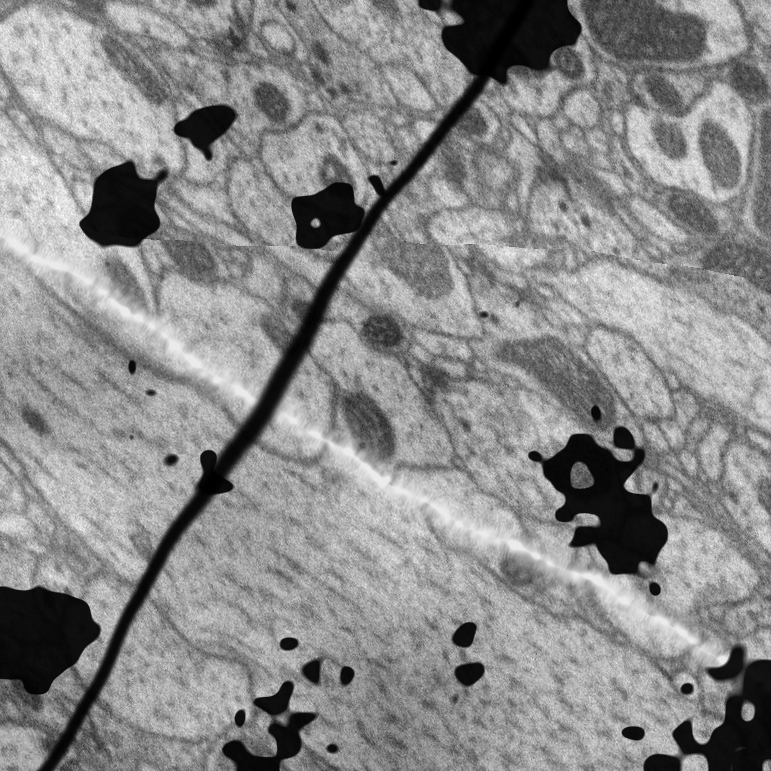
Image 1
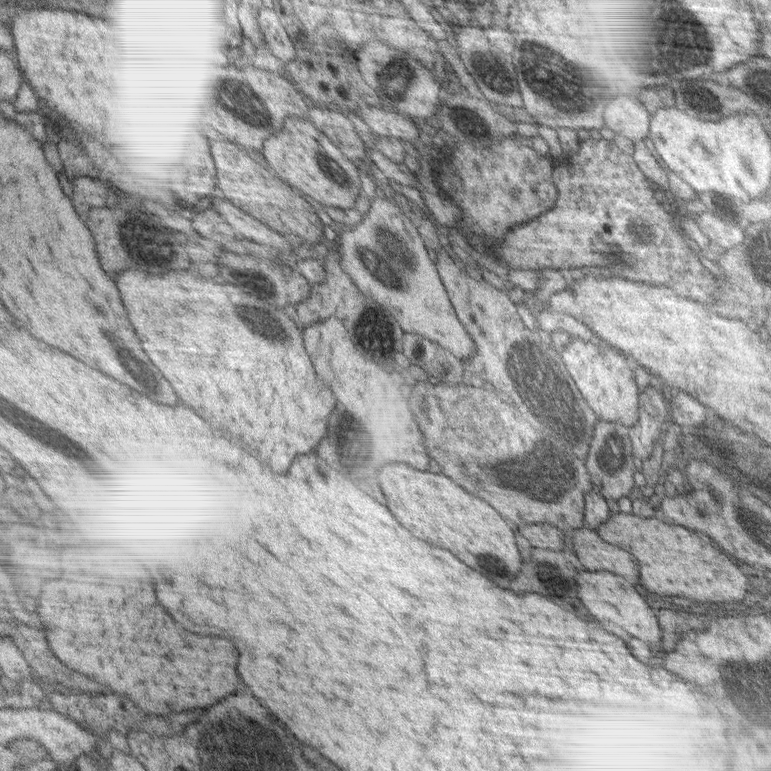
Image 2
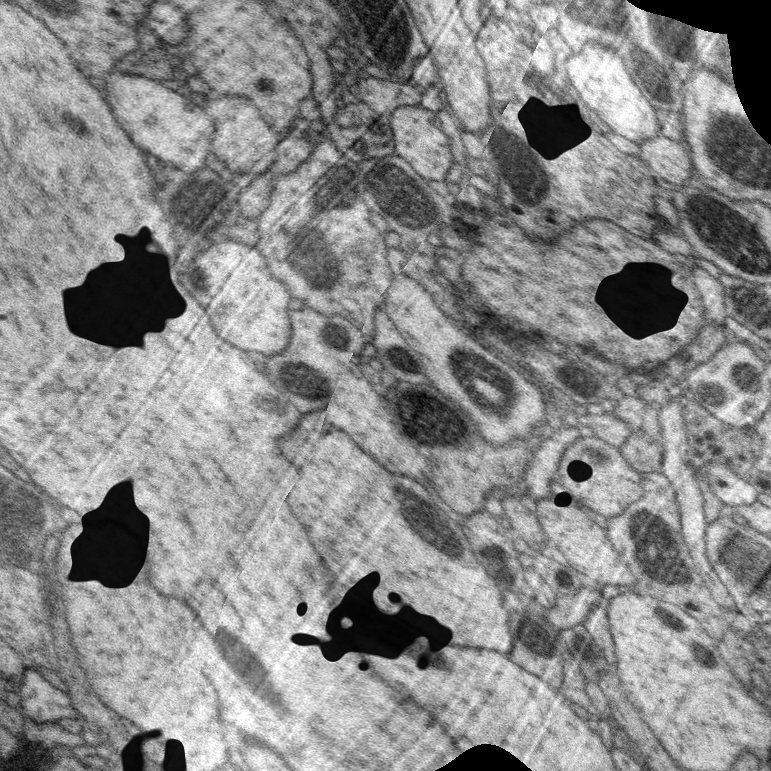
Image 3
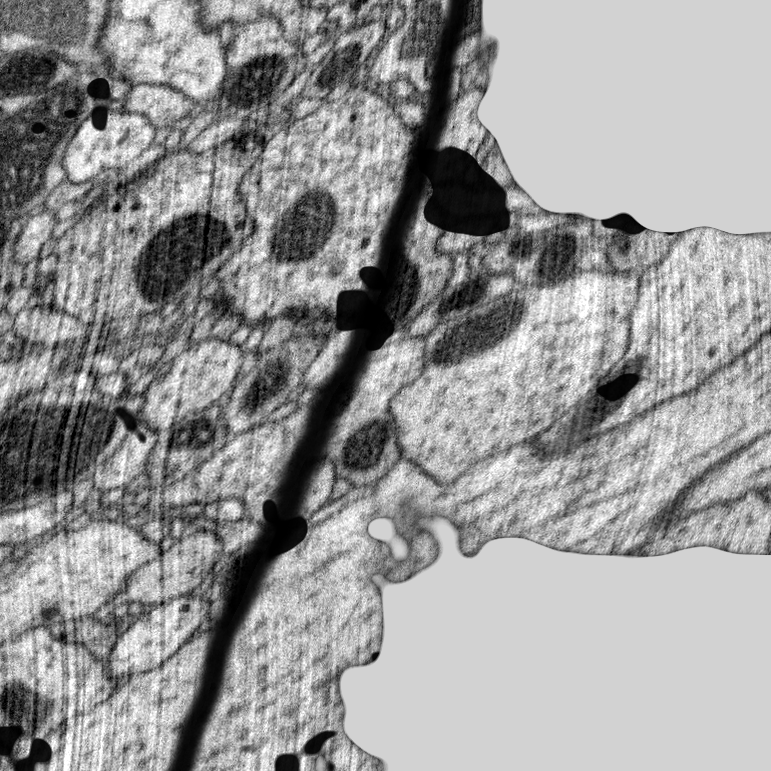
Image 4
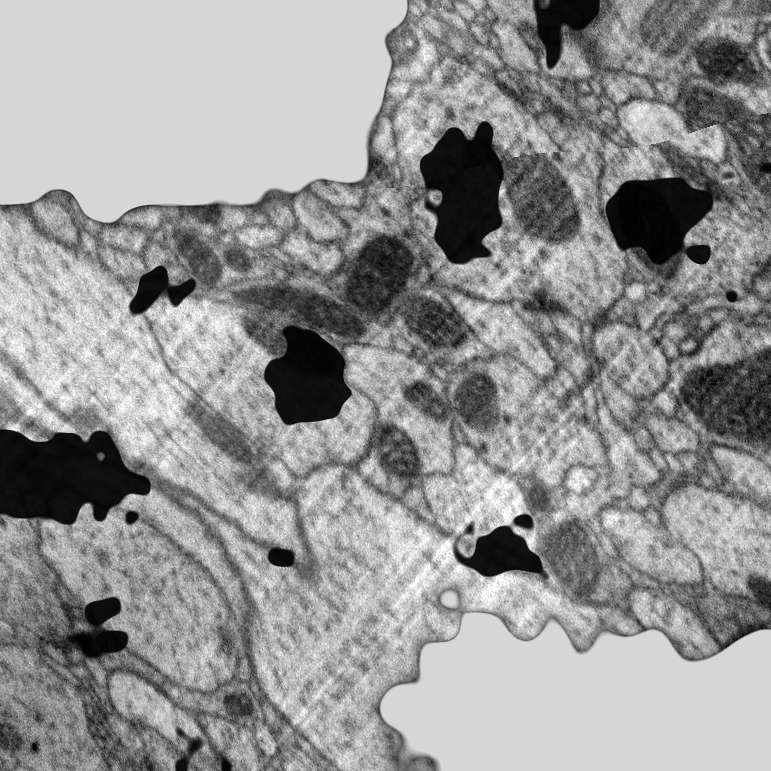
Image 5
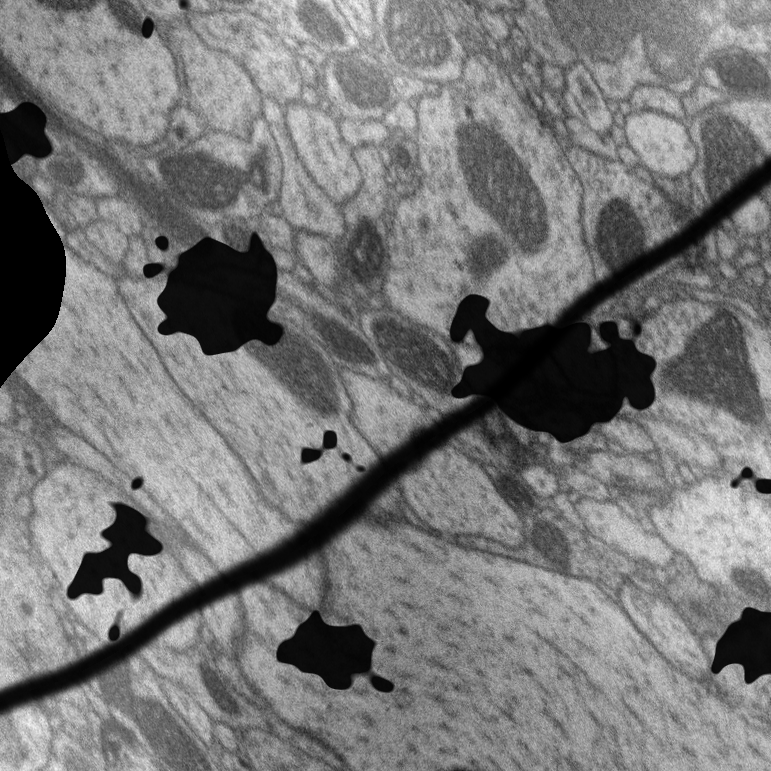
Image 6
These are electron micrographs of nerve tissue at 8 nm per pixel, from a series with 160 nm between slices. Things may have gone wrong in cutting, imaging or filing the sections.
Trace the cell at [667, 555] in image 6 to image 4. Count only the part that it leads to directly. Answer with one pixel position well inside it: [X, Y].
[171, 578]

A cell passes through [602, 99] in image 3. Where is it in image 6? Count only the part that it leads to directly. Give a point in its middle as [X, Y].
[664, 147]

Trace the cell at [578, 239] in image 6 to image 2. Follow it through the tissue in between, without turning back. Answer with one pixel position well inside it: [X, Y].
[499, 188]

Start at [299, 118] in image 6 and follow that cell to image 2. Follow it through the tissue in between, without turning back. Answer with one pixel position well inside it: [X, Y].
[312, 163]

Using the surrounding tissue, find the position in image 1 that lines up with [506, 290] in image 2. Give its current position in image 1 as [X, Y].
[519, 276]

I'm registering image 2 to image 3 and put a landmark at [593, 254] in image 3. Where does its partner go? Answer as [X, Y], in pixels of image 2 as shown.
[525, 199]

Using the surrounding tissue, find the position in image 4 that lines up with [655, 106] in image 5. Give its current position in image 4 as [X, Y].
[119, 116]

